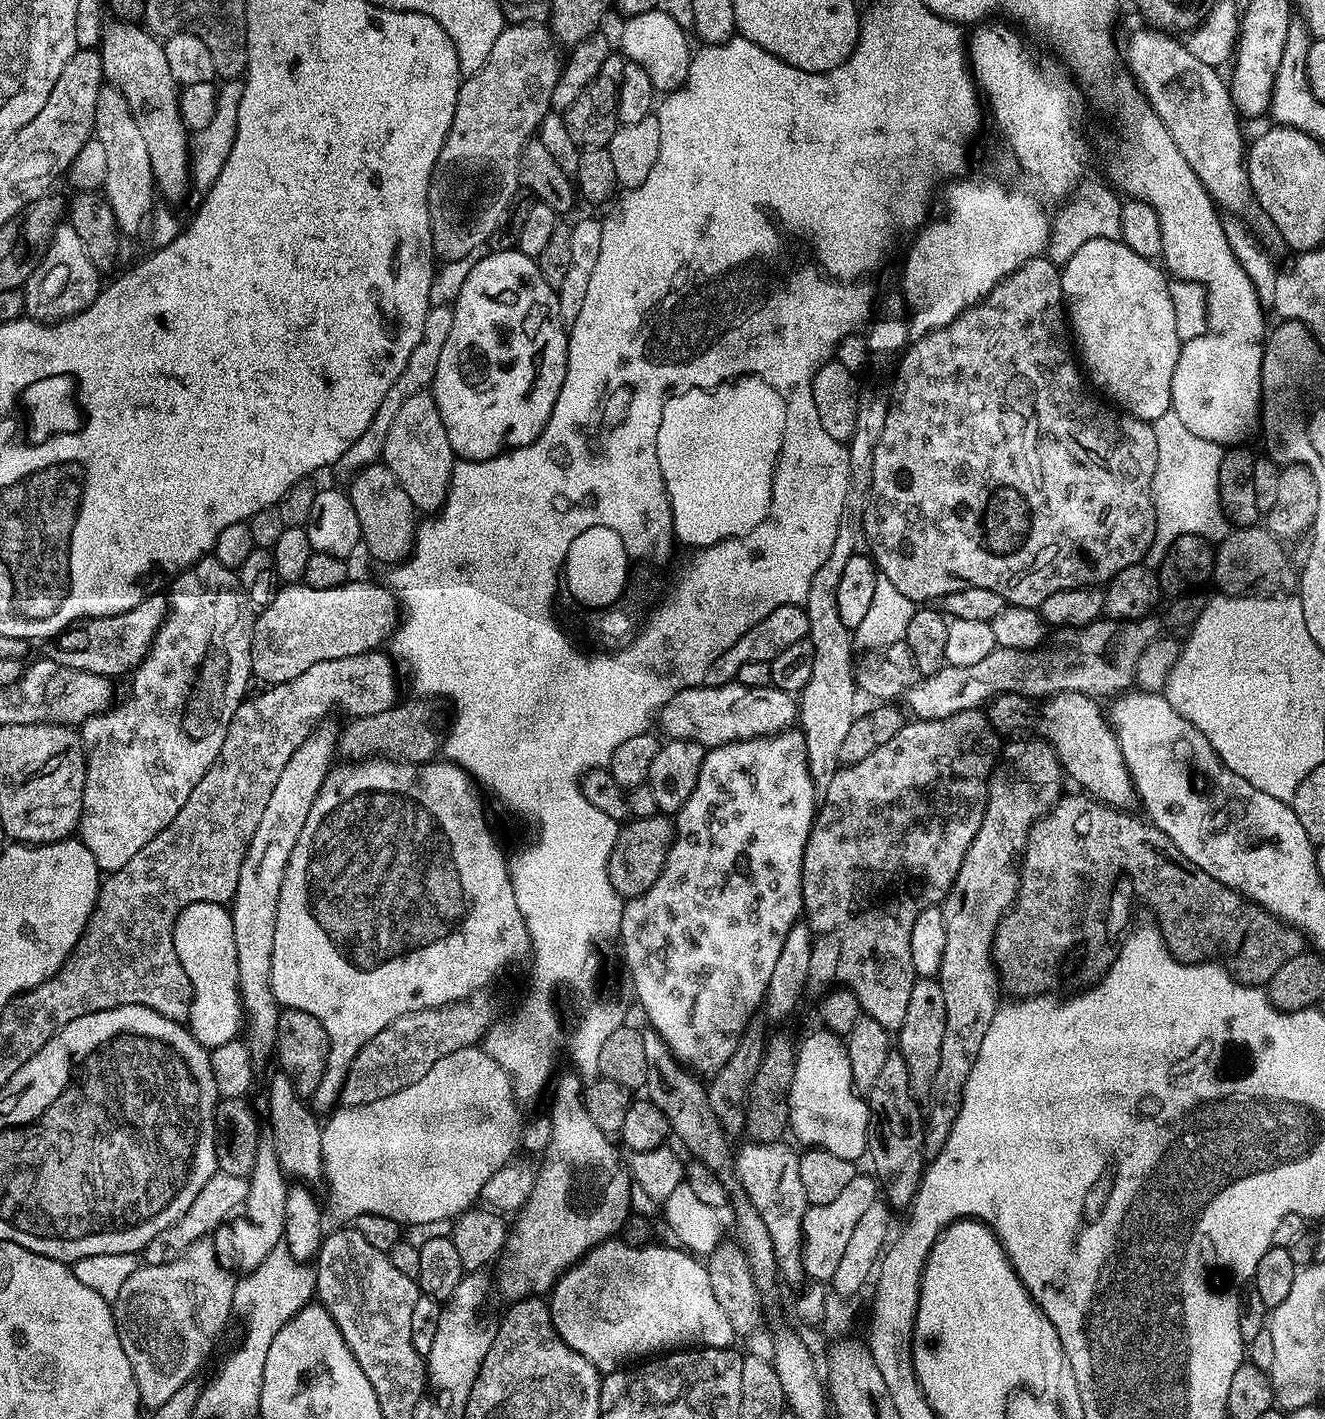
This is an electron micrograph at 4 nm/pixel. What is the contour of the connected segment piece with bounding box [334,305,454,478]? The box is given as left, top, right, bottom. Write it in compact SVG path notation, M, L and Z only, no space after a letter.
M449 305L429 307L426 314L426 326L422 326L422 342L418 342L418 346L414 346L414 350L410 354L410 362L406 362L406 372L398 374L398 382L394 382L394 386L390 386L390 390L386 390L386 398L382 398L382 406L378 406L378 414L374 414L374 422L370 422L370 426L366 426L366 434L362 434L362 438L358 438L358 442L354 442L354 446L350 446L350 450L346 450L346 454L342 454L342 458L334 466L335 471L340 471L344 478L355 476L367 464L377 463L383 457L386 433L389 432L390 425L394 423L394 418L402 407L402 402L406 402L406 398L410 398L410 394L418 394L425 391L426 388L425 381L423 384L420 380L408 380L409 374L415 372L420 355L424 355L428 359L427 371L429 373L438 370L438 358L442 354L442 346L446 346L446 338L450 335L450 326L453 322L454 314Z

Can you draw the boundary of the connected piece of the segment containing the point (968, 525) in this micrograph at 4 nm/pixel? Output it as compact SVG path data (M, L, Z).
M1035 256L1030 262L1026 262L1018 270L1014 270L1001 284L994 286L994 290L990 290L986 299L975 304L973 308L966 309L957 320L950 322L945 328L925 332L919 338L913 339L904 348L899 357L899 362L900 369L896 372L896 381L891 381L890 384L892 401L890 402L890 410L886 414L886 426L882 426L882 438L878 438L878 446L874 446L872 485L868 491L868 504L864 508L863 539L866 541L866 548L868 544L869 549L867 548L867 551L875 560L879 575L890 581L901 594L906 594L906 598L910 598L913 602L936 602L954 590L962 590L970 586L982 586L982 590L994 590L998 594L1002 594L1009 605L1039 606L1042 602L1046 602L1046 598L1051 592L1061 592L1067 588L1090 588L1107 585L1108 581L1114 579L1122 570L1143 561L1144 555L1147 554L1151 543L1154 542L1155 536L1155 504L1152 501L1152 483L1154 482L1155 467L1158 466L1158 443L1155 438L1155 430L1149 421L1139 420L1137 416L1129 416L1127 412L1109 406L1099 395L1096 395L1097 397L1091 396L1084 389L1086 380L1082 375L1081 365L1070 347L1070 328L1066 323L1066 301L1062 294L1060 268L1053 264L1051 259Z

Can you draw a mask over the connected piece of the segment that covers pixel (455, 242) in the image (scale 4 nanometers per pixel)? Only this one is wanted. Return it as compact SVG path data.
M508 24L498 34L498 39L494 41L494 46L490 50L490 58L473 76L467 77L460 85L458 102L454 110L454 118L450 122L450 130L444 139L442 150L438 154L438 162L434 162L434 170L430 178L430 190L428 191L428 209L430 210L430 226L432 227L432 250L441 261L460 259L470 253L474 246L482 246L488 243L488 239L494 234L494 230L499 228L512 201L518 195L520 182L520 156L524 153L525 144L533 139L534 133L539 129L541 120L549 115L552 107L552 95L554 86L560 77L562 67L562 52L558 47L558 41L551 31L544 24Z

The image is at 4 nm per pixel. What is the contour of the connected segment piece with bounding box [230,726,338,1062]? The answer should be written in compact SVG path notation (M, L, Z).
M321 726L310 733L306 742L286 764L286 770L282 770L281 777L274 785L274 794L270 794L270 803L262 814L262 822L258 822L258 830L248 843L248 853L238 874L236 897L230 905L234 922L234 946L238 950L240 1003L244 1006L246 1017L246 1043L251 1049L253 1061L256 1062L273 1055L276 1023L281 1014L272 993L272 959L278 898L286 866L290 862L290 854L294 854L294 846L298 846L302 826L306 826L306 818L310 818L310 806L314 806L314 798L333 767L332 755L337 755L337 744L337 729Z

